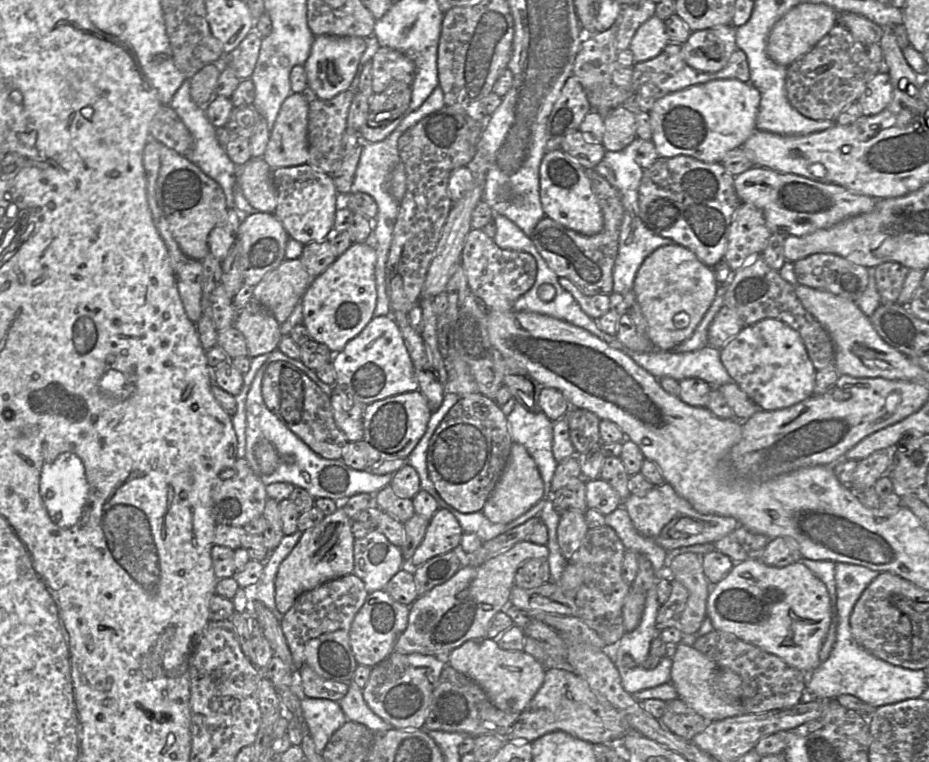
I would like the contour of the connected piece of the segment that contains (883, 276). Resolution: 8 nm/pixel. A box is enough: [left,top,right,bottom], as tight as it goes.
[875,262,910,302]

